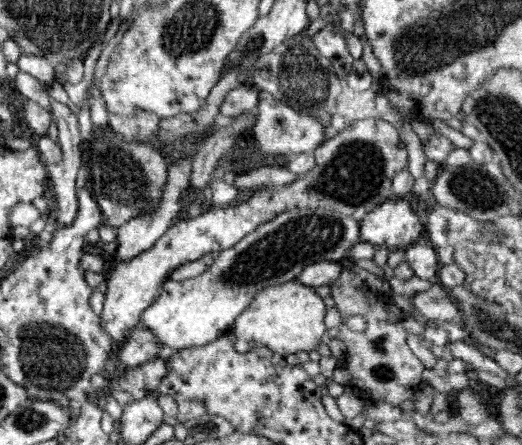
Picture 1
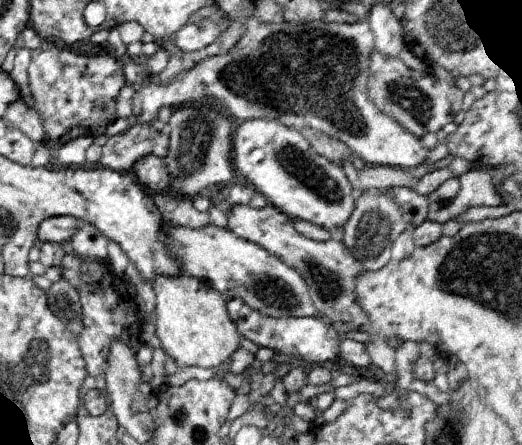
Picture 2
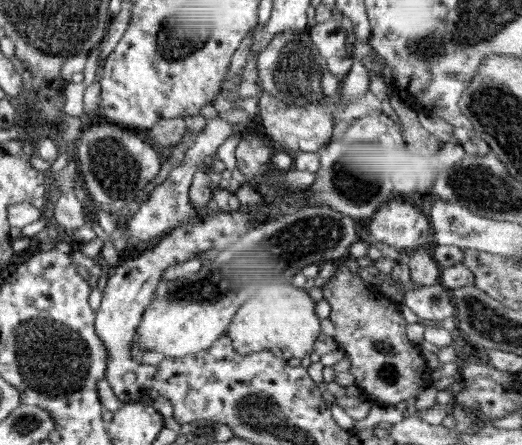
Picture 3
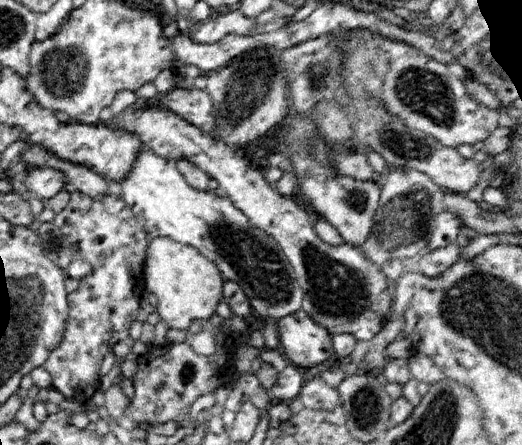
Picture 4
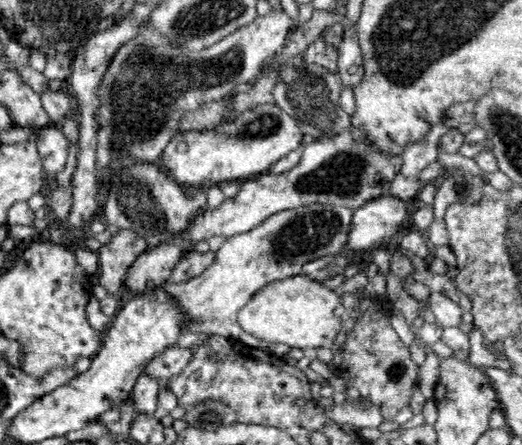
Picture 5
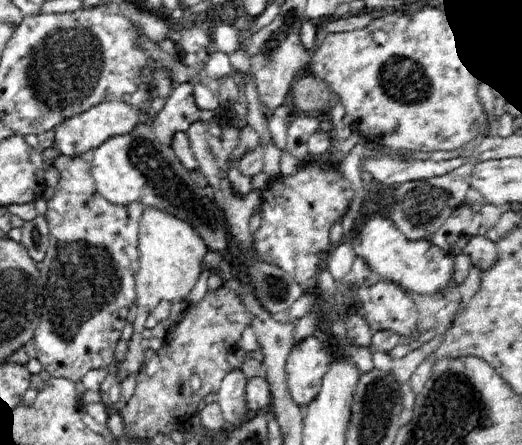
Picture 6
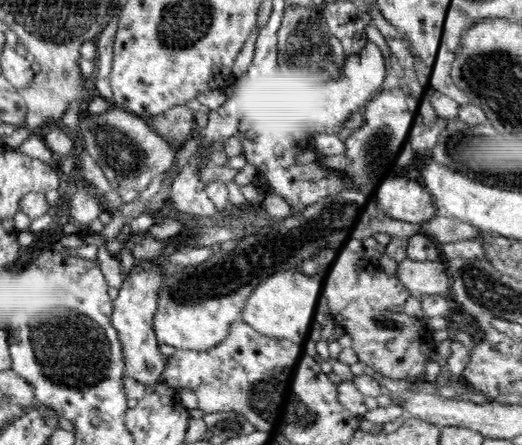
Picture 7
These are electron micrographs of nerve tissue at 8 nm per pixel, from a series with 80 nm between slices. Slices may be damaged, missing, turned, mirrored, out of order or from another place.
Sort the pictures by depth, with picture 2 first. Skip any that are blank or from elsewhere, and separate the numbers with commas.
2, 5, 4, 1, 3, 7, 6

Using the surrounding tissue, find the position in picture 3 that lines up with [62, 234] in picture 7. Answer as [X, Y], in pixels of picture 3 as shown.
[48, 244]

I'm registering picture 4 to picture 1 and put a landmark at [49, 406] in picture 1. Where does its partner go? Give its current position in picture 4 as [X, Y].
[15, 89]

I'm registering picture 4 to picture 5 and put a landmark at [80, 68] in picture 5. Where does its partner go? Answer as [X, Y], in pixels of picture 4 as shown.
[343, 4]

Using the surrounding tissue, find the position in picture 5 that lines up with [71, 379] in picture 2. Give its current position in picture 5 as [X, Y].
[284, 444]

